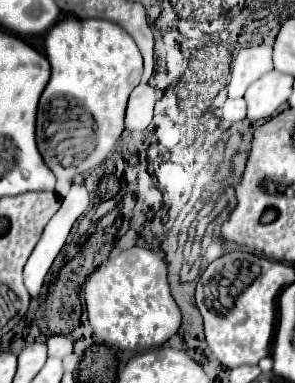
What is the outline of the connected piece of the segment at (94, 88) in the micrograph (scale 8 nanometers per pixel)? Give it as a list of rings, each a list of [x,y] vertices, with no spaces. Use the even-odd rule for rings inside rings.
[[[62,19],[46,35],[46,53],[52,65],[52,77],[40,97],[36,139],[44,161],[58,177],[56,193],[66,195],[74,175],[84,173],[106,161],[124,131],[124,113],[132,89],[142,79],[142,55],[134,39],[116,23],[106,19]],[[58,97],[78,101],[96,123],[96,147],[92,153],[60,153],[54,145],[54,129],[50,127],[48,103]]]

